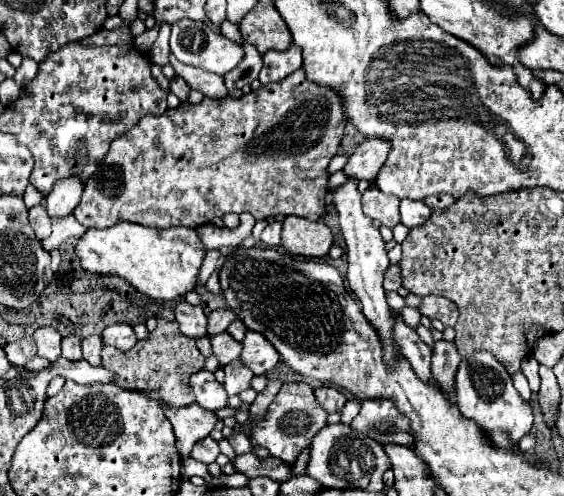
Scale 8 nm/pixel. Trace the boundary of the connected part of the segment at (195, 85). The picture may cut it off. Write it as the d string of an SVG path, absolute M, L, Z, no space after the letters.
M174 55L169 56L169 63L174 67L174 71L188 83L192 85L192 89L204 93L204 97L210 99L222 99L228 95L228 89L224 85L224 79L220 75L214 73L206 73L202 69L194 69L188 65L182 65Z

